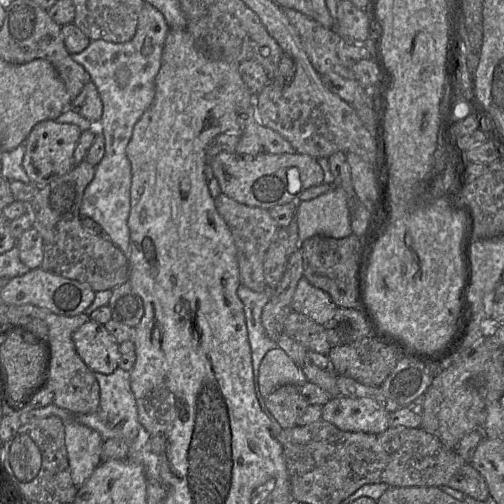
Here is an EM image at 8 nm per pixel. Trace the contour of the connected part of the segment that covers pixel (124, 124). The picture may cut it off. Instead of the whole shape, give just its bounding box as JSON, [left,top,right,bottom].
[71,2,169,260]

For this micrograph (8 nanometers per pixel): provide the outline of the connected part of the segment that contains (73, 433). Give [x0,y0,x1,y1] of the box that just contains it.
[64,420,101,489]

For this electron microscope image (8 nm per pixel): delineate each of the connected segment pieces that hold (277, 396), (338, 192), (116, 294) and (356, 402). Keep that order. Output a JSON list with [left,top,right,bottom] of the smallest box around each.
[[264,385,308,429],[296,186,352,246],[107,281,144,329],[321,398,390,434]]

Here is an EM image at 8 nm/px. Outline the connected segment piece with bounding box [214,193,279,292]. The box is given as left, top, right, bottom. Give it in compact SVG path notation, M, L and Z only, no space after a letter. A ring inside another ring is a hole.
M222 193L214 198L214 204L229 227L234 240L240 284L256 292L263 291L267 287L263 269L264 257L275 238L279 226L270 216L268 210L238 203Z

